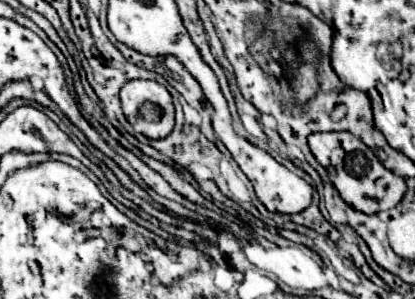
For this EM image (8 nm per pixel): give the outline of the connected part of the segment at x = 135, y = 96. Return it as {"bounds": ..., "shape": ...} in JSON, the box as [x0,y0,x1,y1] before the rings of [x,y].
{"bounds":[120,79,174,139],"shape":[[[132,79],[120,89],[120,101],[126,119],[138,133],[150,139],[164,139],[174,129],[172,95],[162,83]]]}

